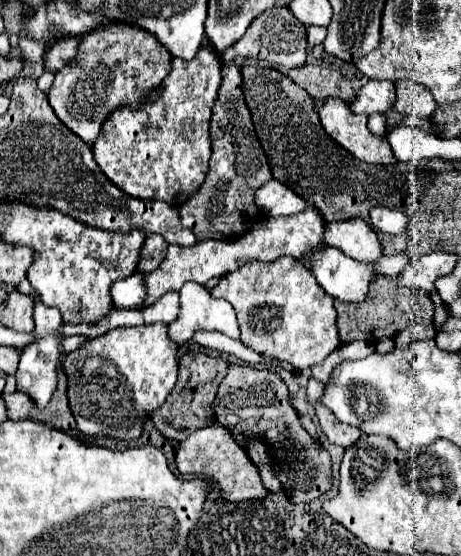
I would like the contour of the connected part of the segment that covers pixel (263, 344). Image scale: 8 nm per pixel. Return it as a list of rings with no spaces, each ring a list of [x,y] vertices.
[[[283,256],[275,262],[249,262],[229,272],[211,290],[213,298],[225,298],[237,312],[241,342],[261,356],[289,362],[295,370],[321,364],[341,342],[337,334],[337,312],[333,298],[321,290],[313,272],[295,258]]]

